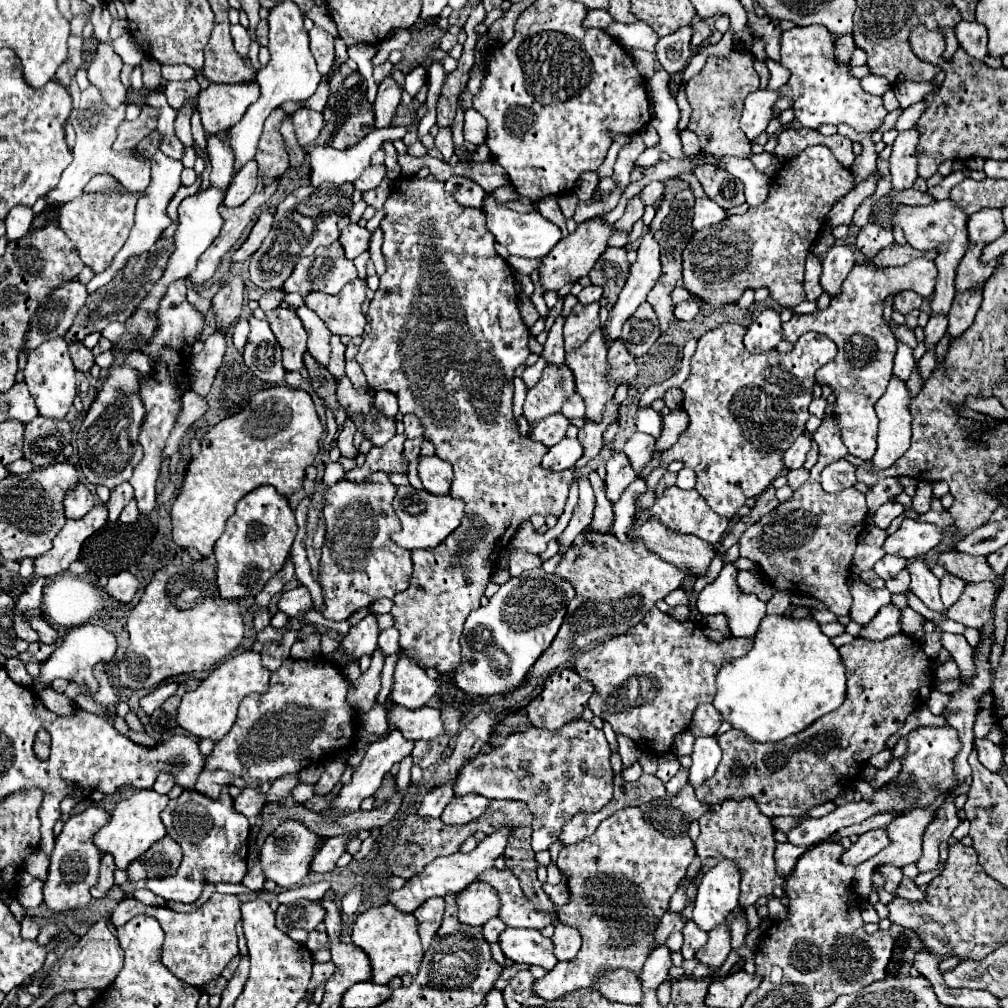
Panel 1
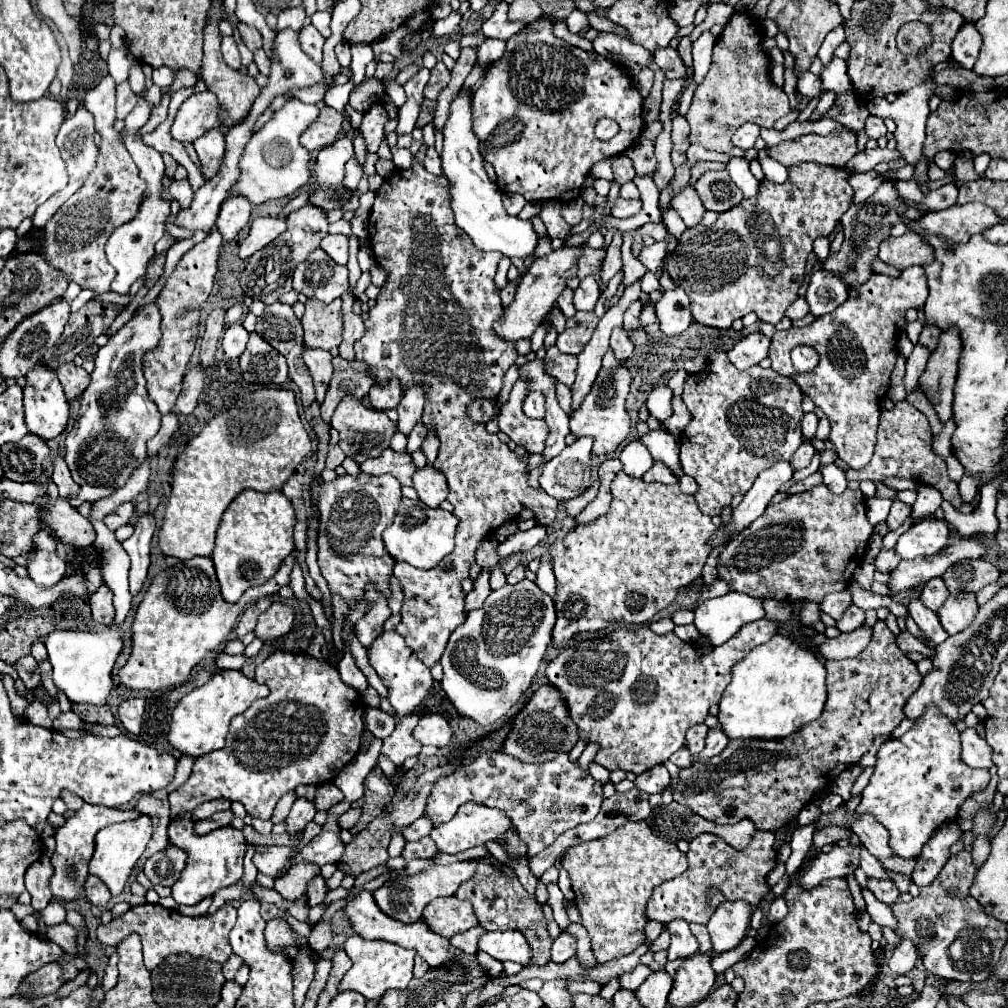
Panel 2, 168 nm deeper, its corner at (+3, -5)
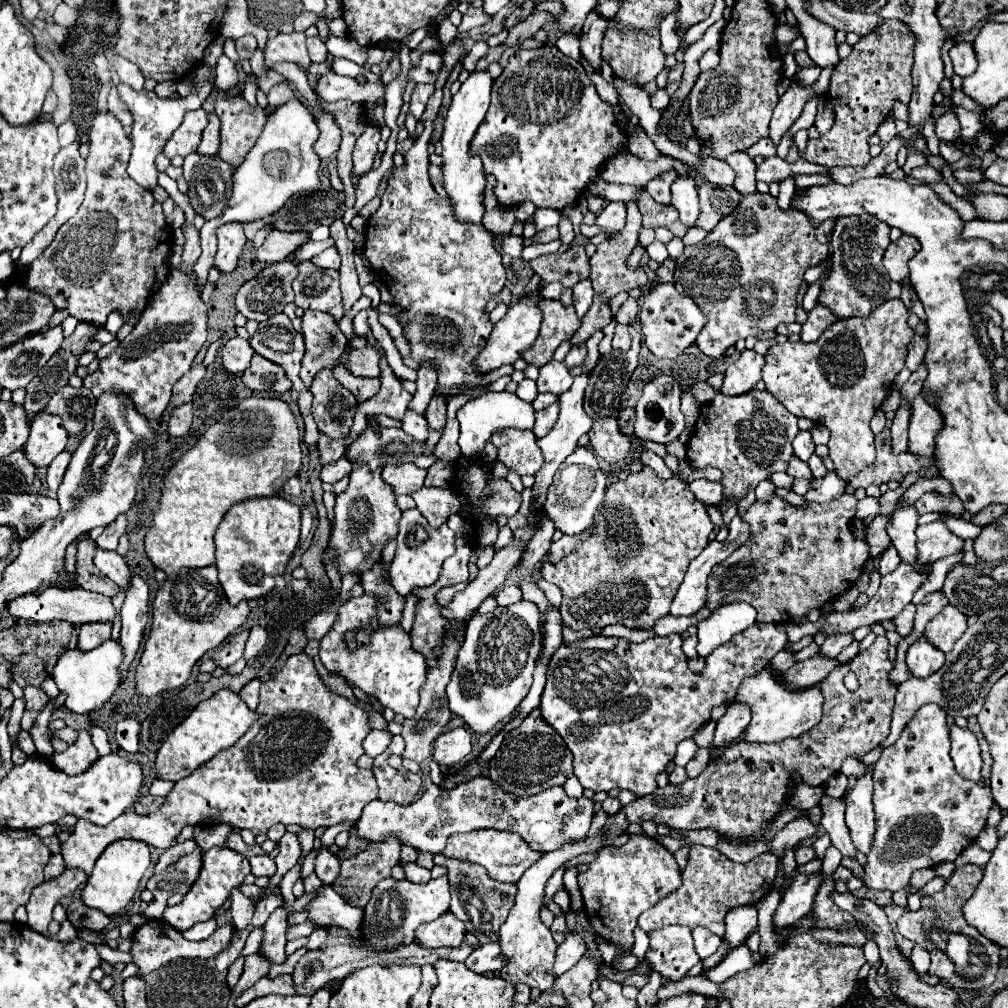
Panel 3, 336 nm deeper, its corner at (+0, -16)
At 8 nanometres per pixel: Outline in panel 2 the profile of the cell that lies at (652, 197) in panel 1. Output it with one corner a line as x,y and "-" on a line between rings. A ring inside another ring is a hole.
617,199
617,203
611,207
611,215
613,217
631,217
631,215
637,215
641,209
641,201
623,201
623,199

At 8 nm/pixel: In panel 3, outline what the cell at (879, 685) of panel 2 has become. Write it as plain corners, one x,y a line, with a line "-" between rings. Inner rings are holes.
878,636
876,642
862,650
854,660
840,664
836,670
828,674
826,680
820,682
820,690
826,698
824,702
824,716
812,732
804,732
804,736
798,736
796,740
784,740
780,744
748,744
744,740
732,742
730,746
724,748
724,752
716,758
710,760
708,768
696,776
688,778
686,782
674,786
668,784
664,788
656,788
656,792
638,798
632,804
626,804
622,810
626,812
630,822
636,820
654,820
656,824
664,822
670,828
678,830
700,830
700,828
710,828
716,830
720,836
726,836
728,840
736,842
748,842
770,826
770,822
778,816
778,812
784,808
784,802
788,800
788,794
794,784
800,782
808,786
824,786
824,782
840,772
840,766
846,758
864,758
872,748
882,744
888,738
888,728
892,722
892,708
894,708
894,698
898,692
898,686
890,680
890,672
894,664
888,660
888,638
-
852,670
858,674
858,690
848,690
844,686
844,676
846,672

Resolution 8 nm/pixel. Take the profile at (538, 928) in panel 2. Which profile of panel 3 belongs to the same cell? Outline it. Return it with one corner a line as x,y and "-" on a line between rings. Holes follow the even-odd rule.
616,812
612,816
608,816
606,824
602,826
602,830
594,836
594,838
584,838
584,840
572,840
568,844
562,844
558,850
552,850
548,854
544,854
536,864
532,864
522,880
518,882
518,894
516,894
516,904
514,908
510,910
510,916
508,920
504,922
504,926
500,928
500,946
502,946
502,952
504,956
510,960
502,970
500,970
500,978
512,982
512,984
518,984
518,982
524,982
528,984
530,988
538,988
538,990
548,990
552,988
554,984
554,974
552,974
552,966
554,966
554,956
556,956
556,950
558,950
558,944
554,942
552,938
552,932
548,926
542,924
540,920
540,910
542,910
542,900
544,900
544,888
548,884
548,880
552,878
552,874
564,866
566,862
570,862
572,858
580,856
580,854
596,854
600,852
600,848
606,846
608,840
614,840
622,834
626,834
630,826
630,820
626,820
624,812

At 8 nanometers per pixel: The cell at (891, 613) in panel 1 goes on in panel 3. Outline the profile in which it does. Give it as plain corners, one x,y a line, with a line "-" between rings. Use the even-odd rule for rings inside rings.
816,654
812,658
806,658
806,660
794,664
786,672
782,672
782,678
794,690
808,688
810,684
820,684
838,664
840,662
836,658
826,658
826,656

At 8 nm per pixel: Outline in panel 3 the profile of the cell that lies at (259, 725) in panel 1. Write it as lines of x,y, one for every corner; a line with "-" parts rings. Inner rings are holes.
306,654
290,656
290,658
286,660
284,668
282,668
274,678
270,678
268,682
262,682
262,688
260,688
260,704
258,704
256,712
260,714
260,718
246,730
246,734
244,734
232,748
228,748
228,750
216,754
216,758
208,760
208,764
204,764
202,768
196,768
188,778
176,782
176,786
174,786
172,792
168,794
166,802
164,802
154,814
138,816
134,810
128,810
128,812
124,812
124,816
118,816
118,818
116,818
112,824
108,824
108,826
96,826
96,824
88,822
88,820
78,820
76,826
74,826
74,830
72,830
72,834
70,834
70,838
62,844
64,866
66,866
66,868
80,868
80,870
84,870
86,874
90,874
92,868
94,868
94,862
96,862
98,856
104,852
104,848
106,848
110,842
120,840
120,838
142,840
142,842
146,842
146,844
150,844
150,846
156,846
156,848
166,850
166,848
170,848
170,846
174,844
176,836
180,834
180,830
182,830
186,824
230,824
230,826
236,826
236,828
248,828
248,830
252,830
254,834
266,834
268,828
274,826
274,824
278,824
278,822
284,824
284,826
288,826
288,824
298,824
298,826
302,826
302,828
312,828
312,830
314,830
314,828
320,828
320,826
328,828
328,826
340,824
340,822
344,822
344,820
358,820
360,814
362,814
364,804
368,804
370,800
378,798
378,784
376,784
376,780
374,780
374,774
372,774
372,772
366,772
366,770
360,770
360,768
356,766
356,760
364,754
362,740
364,740
366,734
370,732
370,728
368,728
368,714
366,714
366,710
354,706
354,704
352,704
350,700
346,700
344,696
334,694
332,690
328,690
328,686
322,682
322,678
320,678
320,674
318,674
318,670
316,670
316,666
314,666
314,660
312,660
310,656
306,656

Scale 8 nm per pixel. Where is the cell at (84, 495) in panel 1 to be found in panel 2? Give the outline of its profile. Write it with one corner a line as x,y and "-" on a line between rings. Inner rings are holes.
61,455
53,459
53,483
59,487
59,495
65,499
69,497
69,493
77,493
77,485
73,485
73,479
69,477
69,469

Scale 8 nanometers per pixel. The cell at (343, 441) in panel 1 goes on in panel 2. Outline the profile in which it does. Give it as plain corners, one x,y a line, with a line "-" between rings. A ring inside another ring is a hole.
331,429
331,443
329,443
329,453
327,453
327,461
325,461
325,467
329,467
329,469
339,467
345,459
345,453
341,453
341,447
337,441
339,441
339,433
335,429

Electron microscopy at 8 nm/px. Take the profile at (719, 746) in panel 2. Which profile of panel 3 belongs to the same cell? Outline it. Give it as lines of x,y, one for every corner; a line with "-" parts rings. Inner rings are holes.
730,704
728,712
716,722
716,732
714,732
714,740
710,750
716,754
720,752
724,746
736,742
740,738
740,734
744,732
744,728
750,724
750,710
744,704

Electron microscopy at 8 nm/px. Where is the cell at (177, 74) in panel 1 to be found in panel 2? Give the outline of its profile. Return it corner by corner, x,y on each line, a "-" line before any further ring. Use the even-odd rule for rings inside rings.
159,67
153,71
153,83
159,85
161,89
167,89
173,83
173,77
175,77
175,71
169,67

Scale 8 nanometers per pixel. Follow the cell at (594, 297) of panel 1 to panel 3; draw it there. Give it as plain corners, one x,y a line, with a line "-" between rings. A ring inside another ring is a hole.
582,280
580,284
576,284
574,288
574,308
576,308
576,314
580,318
584,318
584,314
590,310
592,306
592,298
594,298
594,292
592,292
592,284
590,280

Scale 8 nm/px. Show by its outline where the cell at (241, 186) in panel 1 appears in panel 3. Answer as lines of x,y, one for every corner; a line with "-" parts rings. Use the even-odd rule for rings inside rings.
228,222
218,230
218,252
214,266
220,272
232,272
236,268
238,256
246,244
246,234
240,222

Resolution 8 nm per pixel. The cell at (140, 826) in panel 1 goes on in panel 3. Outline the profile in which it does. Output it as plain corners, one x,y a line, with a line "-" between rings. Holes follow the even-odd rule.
140,840
112,842
96,860
96,866
82,890
82,902
90,908
102,910
108,916
120,912
132,900
148,866
150,866
150,846
148,844

